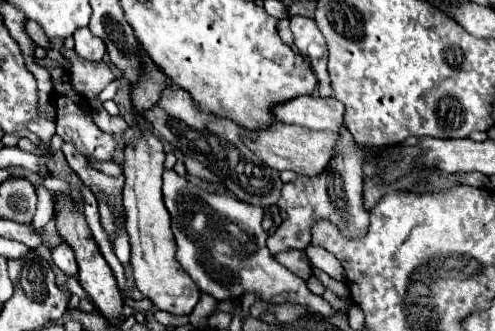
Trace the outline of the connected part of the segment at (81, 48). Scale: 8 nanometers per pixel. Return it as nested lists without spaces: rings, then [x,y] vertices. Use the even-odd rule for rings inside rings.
[[[88,28],[76,30],[76,32],[74,32],[74,42],[76,42],[76,48],[74,48],[76,54],[78,54],[80,58],[84,58],[84,60],[100,62],[100,60],[104,58],[104,54],[106,54],[104,42],[102,42],[98,36],[90,34]]]

